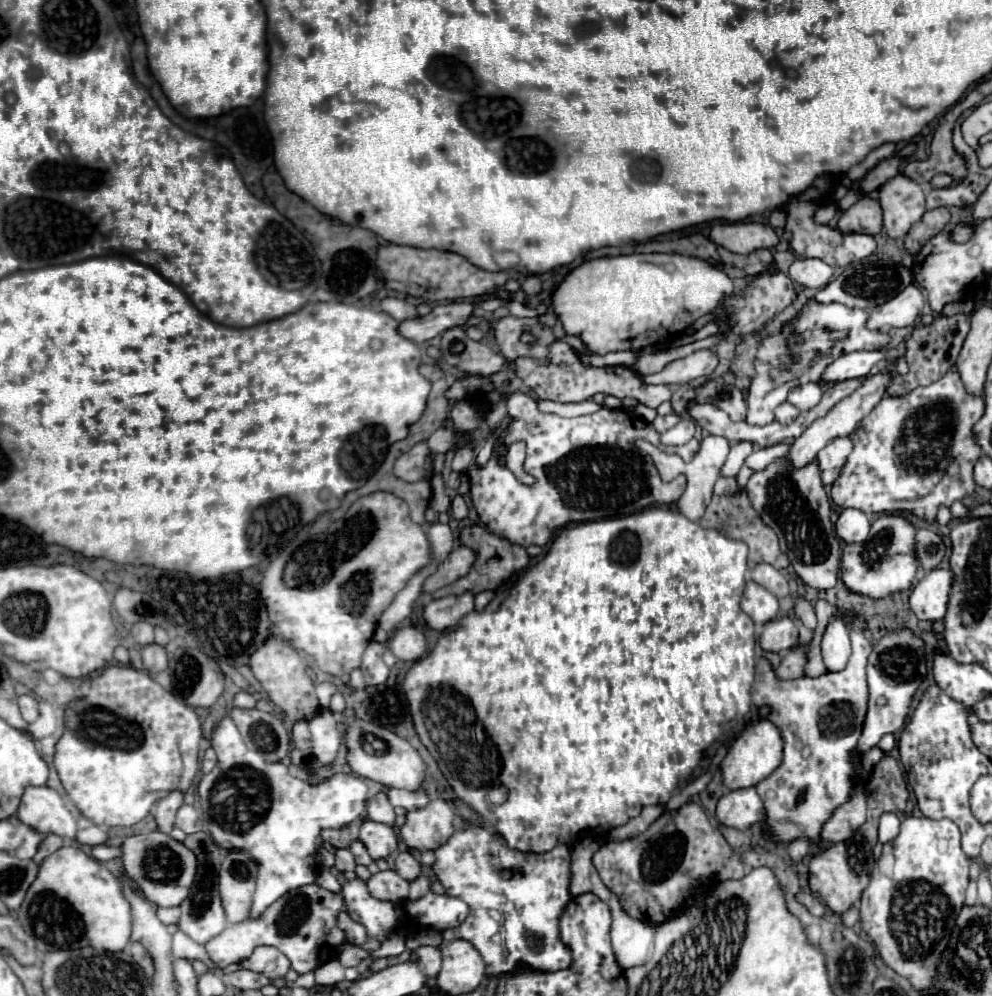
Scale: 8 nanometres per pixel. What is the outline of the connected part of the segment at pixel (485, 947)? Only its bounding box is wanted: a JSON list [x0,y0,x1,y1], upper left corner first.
[433,824,573,980]

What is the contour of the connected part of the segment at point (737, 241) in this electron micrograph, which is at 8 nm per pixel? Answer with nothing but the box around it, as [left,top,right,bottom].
[711,222,779,254]

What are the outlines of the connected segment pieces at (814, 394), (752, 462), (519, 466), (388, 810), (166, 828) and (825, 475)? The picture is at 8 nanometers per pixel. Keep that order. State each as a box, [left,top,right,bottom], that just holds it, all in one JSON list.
[[787,384,821,410],[745,446,783,470],[505,444,531,484],[367,792,395,824],[155,792,183,832],[817,436,853,484]]

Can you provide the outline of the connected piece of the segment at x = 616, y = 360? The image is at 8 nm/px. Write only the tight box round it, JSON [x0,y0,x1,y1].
[583,350,639,366]

